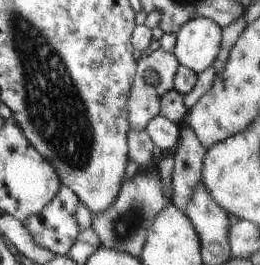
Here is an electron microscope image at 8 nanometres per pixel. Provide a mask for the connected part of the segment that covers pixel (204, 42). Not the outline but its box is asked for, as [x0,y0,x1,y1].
[174,18,222,74]

